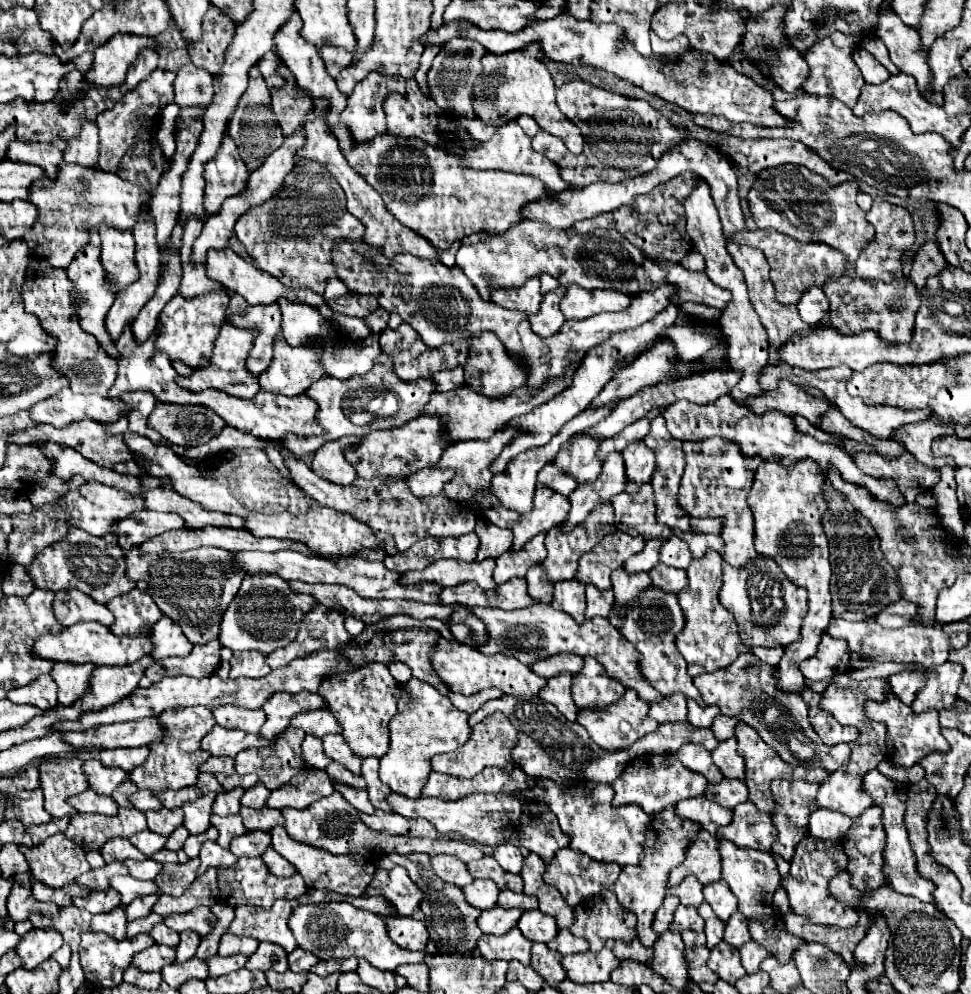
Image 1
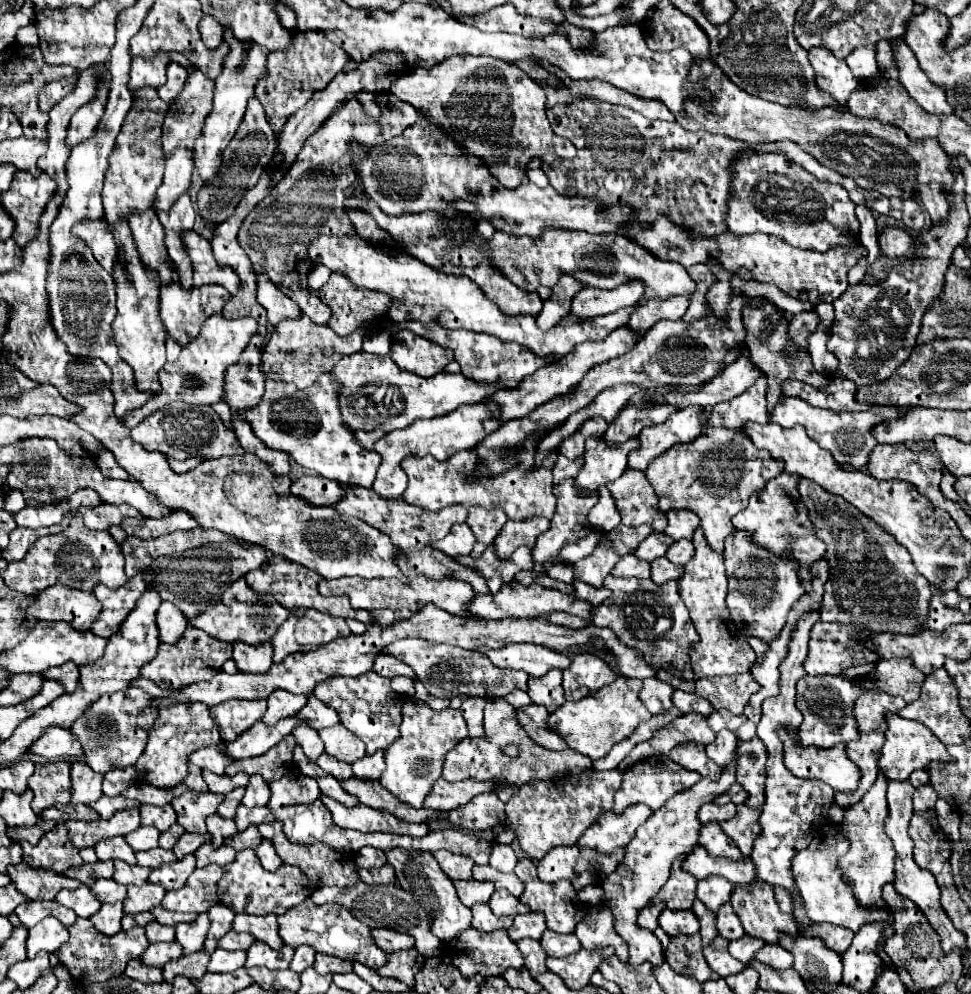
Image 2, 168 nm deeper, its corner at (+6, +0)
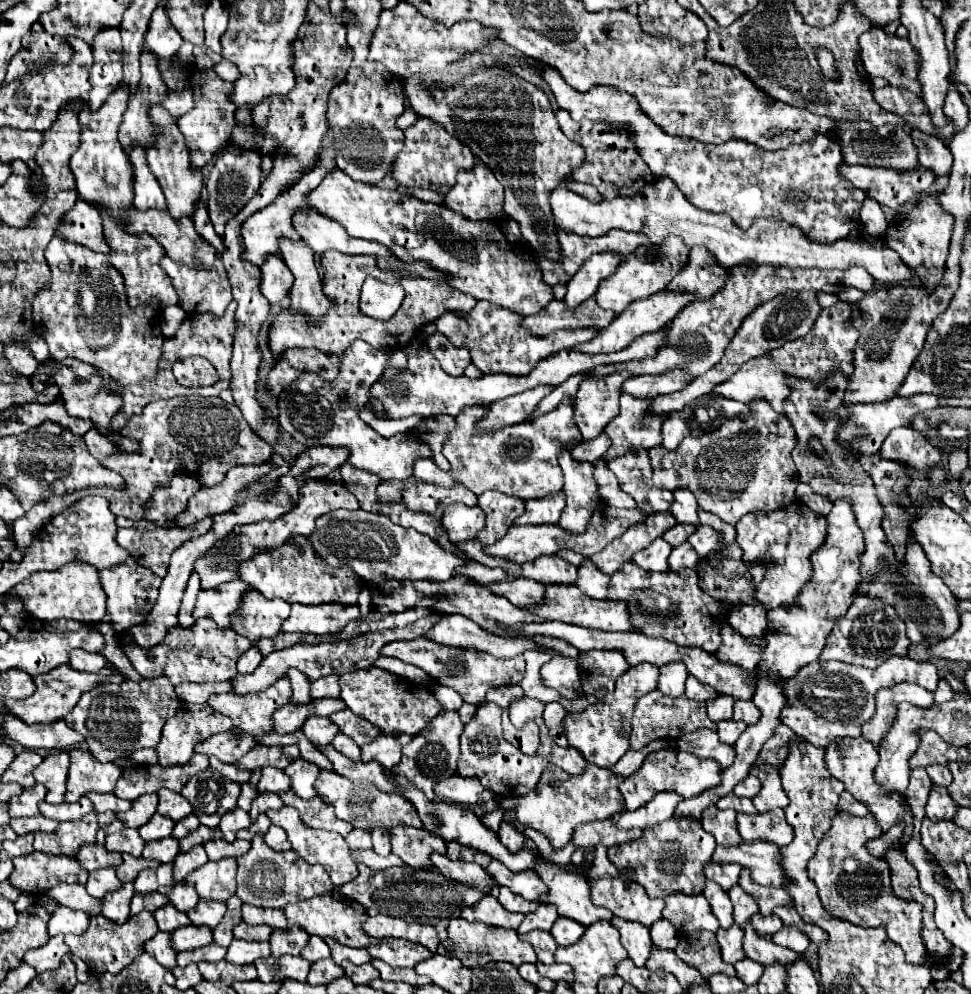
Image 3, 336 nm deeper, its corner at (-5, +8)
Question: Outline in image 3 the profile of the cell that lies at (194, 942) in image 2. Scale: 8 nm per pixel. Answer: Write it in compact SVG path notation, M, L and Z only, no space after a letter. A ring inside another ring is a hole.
M199 900L197 910L187 912L193 926L209 926L211 930L215 930L215 926L221 922L223 914L225 902L203 902L203 900Z

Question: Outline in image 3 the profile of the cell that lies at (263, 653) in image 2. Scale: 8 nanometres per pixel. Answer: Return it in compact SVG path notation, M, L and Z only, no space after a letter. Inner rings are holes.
M251 590L245 594L243 606L233 614L231 628L251 642L257 642L261 638L275 638L287 616L289 604L285 600L267 600L261 592Z

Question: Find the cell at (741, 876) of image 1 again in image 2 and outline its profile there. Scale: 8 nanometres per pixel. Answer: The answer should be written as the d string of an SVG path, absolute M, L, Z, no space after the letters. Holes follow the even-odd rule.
M708 822L702 824L700 828L700 836L698 836L698 844L706 848L706 852L710 856L722 856L722 858L744 858L738 850L738 846L734 846L734 842L722 832L718 822Z

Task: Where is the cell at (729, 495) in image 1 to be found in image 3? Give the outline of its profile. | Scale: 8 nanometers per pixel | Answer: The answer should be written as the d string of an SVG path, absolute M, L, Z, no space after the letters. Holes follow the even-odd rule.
M753 400L749 404L751 412L749 416L737 416L731 420L725 420L717 430L705 432L701 436L687 436L677 450L669 452L661 446L648 451L651 466L661 469L661 486L665 490L677 490L687 488L697 496L697 502L703 510L717 514L727 524L737 524L739 518L745 512L751 512L753 508L765 510L765 504L769 504L769 510L773 510L771 504L791 504L795 502L795 488L797 488L797 468L793 466L793 446L797 444L795 430L787 416L777 414L769 402L765 400Z

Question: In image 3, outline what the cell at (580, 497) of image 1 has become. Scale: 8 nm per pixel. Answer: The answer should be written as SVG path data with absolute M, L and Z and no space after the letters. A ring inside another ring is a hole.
M629 394L621 396L621 412L605 426L605 434L613 442L603 456L605 462L625 454L631 448L651 450L661 444L663 416L649 414L649 404L651 400L637 400Z

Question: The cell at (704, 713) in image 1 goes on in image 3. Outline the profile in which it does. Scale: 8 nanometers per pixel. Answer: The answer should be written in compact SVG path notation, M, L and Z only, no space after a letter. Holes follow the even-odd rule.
M689 676L689 678L687 678L687 690L685 690L685 696L687 696L687 698L693 698L693 700L703 700L703 702L707 702L707 700L717 698L719 694L717 694L711 686L705 686L705 684L697 682L697 678Z

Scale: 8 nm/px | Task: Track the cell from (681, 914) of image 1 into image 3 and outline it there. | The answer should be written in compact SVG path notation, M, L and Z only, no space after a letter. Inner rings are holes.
M673 894L665 898L663 918L669 920L677 932L687 934L695 930L711 930L715 932L719 928L717 918L711 912L709 902L703 894L697 896L685 896L685 894Z

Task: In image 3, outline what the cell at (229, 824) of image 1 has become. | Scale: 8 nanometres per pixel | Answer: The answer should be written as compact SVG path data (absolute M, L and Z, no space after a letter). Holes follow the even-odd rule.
M235 808L231 812L227 812L223 818L221 818L221 832L223 832L223 838L227 842L233 842L235 840L235 832L241 830L241 828L249 828L251 826L251 820L249 820L249 814L241 808Z

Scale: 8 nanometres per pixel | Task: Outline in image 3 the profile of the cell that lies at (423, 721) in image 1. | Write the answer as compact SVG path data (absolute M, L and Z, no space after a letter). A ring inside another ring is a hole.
M441 710L421 734L415 734L413 740L405 746L401 762L393 766L393 774L405 774L409 782L413 782L429 800L435 798L433 788L437 782L453 776L457 772L457 756L459 756L459 736L463 730L463 722L455 710Z

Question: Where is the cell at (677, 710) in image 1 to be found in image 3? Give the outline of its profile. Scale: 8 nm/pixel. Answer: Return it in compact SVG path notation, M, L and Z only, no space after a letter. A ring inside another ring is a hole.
M671 662L661 666L661 676L659 676L659 686L661 694L665 696L681 696L685 694L685 680L687 680L687 668L683 662Z

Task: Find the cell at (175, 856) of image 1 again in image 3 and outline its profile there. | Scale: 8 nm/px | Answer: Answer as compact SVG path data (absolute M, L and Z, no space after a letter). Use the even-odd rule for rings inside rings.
M163 838L155 842L147 842L143 850L143 858L147 860L159 860L159 862L173 862L173 858L179 854L179 842L175 838Z

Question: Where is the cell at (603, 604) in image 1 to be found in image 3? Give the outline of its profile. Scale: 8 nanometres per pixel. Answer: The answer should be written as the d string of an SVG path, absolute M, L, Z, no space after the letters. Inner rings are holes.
M585 560L579 566L579 576L575 584L591 598L605 598L609 590L609 576L601 574L591 560Z

